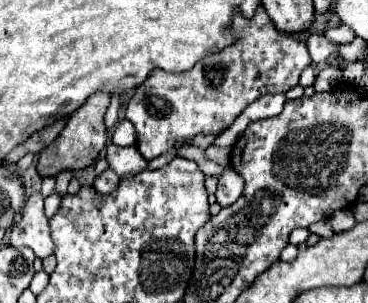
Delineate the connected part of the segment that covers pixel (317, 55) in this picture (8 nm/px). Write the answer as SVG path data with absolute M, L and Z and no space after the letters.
M312 33L312 35L308 37L306 45L308 45L308 51L310 51L314 63L328 61L330 55L338 51L338 45L336 45L336 43L330 43L324 35L316 35L316 33Z

